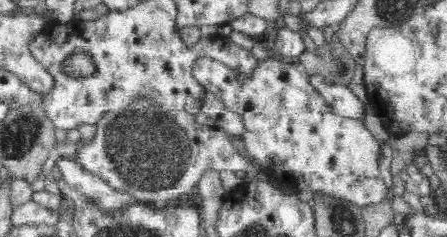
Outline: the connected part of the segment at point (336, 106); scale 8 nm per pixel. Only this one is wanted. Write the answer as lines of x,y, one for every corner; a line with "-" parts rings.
310,78
311,84
325,98
330,105
335,116
344,119
354,119
364,121
366,119
365,103
358,99
356,93
344,85
326,85
322,82
322,78

